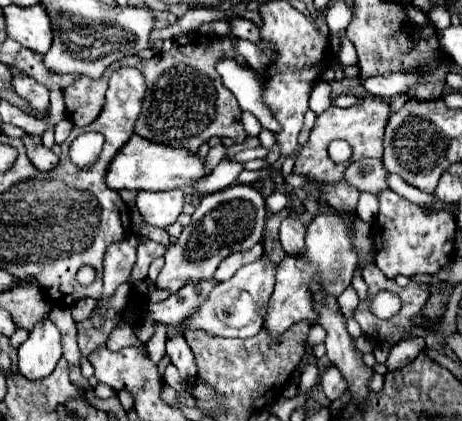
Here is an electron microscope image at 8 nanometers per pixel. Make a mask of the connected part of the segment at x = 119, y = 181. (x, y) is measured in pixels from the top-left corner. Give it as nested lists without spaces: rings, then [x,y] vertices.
[[[132,136],[128,144],[116,154],[108,172],[106,184],[120,190],[172,190],[172,188],[192,188],[200,178],[208,176],[206,158],[188,152],[186,148],[172,148],[166,144],[156,144],[140,136]]]

